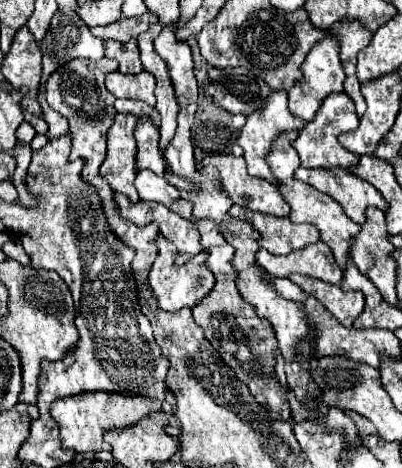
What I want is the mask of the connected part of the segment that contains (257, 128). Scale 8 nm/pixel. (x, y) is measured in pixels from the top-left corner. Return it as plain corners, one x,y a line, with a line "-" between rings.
277,90
277,92
271,92
263,110
255,110
253,114
247,116
247,122
245,126
239,130
239,136
237,136
237,144
243,148
243,156
247,160
247,168
249,168
249,174
251,176
259,176
259,178
265,178
269,182
275,182
269,166
267,166
267,154
271,150
271,142
273,138
279,134
279,132
287,132
287,130
299,130
303,128
305,122
301,122
301,118
293,116
287,108
287,92
283,90

